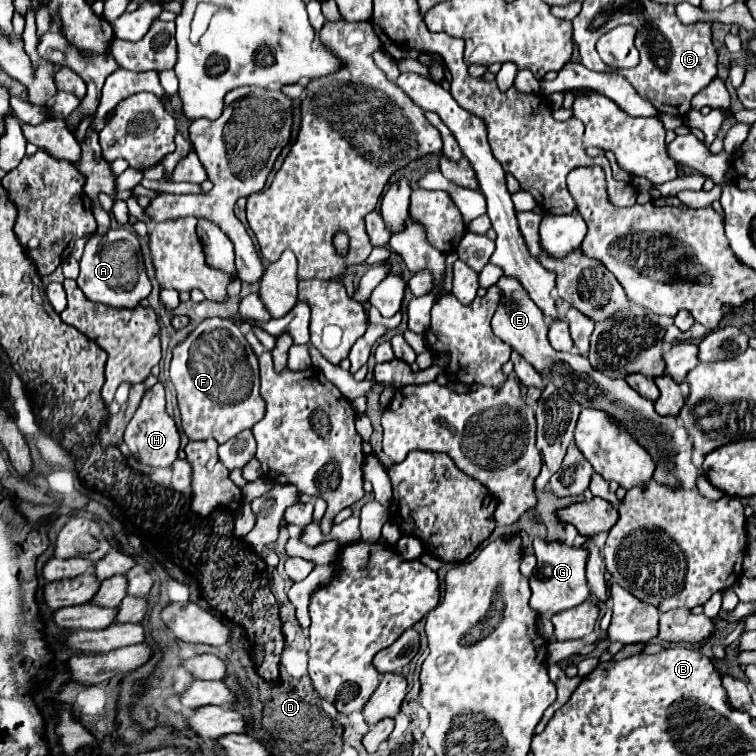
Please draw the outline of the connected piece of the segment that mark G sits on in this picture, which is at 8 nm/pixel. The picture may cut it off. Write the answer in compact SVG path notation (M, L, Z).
M535 538L533 546L537 556L537 566L531 574L531 608L539 614L557 614L585 602L591 594L585 576L589 550L573 548L561 542L547 542L543 538Z

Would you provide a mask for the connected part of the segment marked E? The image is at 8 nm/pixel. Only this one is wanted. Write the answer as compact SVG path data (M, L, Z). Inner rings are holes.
M503 276L497 286L501 288L503 298L501 308L497 308L491 320L493 332L511 344L513 350L521 352L521 356L525 356L525 360L529 360L529 364L533 364L547 382L553 382L557 388L565 388L583 408L601 408L617 418L617 424L631 432L651 452L653 460L657 462L653 474L655 480L661 480L661 484L681 484L683 488L695 488L699 470L691 464L691 442L683 424L675 416L659 416L653 410L653 402L635 392L623 378L605 376L603 372L595 370L583 356L557 352L547 338L549 326L545 324L541 310L529 300L525 288L521 288L521 284L517 284L517 280L511 276Z

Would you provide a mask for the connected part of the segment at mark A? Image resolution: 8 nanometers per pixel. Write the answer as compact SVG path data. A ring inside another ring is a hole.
M111 228L105 234L91 234L85 242L77 286L91 302L109 304L115 308L133 308L151 292L151 282L145 272L143 254L137 234L127 228Z

